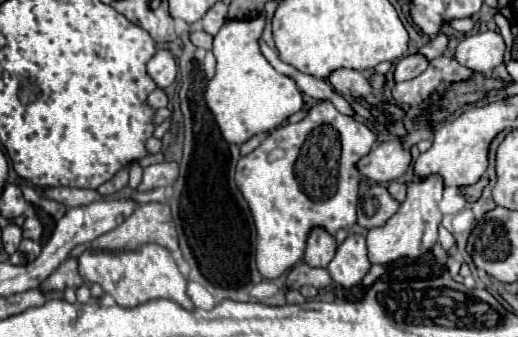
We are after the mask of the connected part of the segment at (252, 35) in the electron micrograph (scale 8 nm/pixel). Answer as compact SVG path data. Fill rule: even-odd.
M262 16L228 20L214 38L212 52L216 56L216 76L208 82L206 104L228 144L240 146L256 134L268 134L304 106L302 94L294 80L278 74L260 52L260 36L264 30L250 30L250 26L264 24Z

